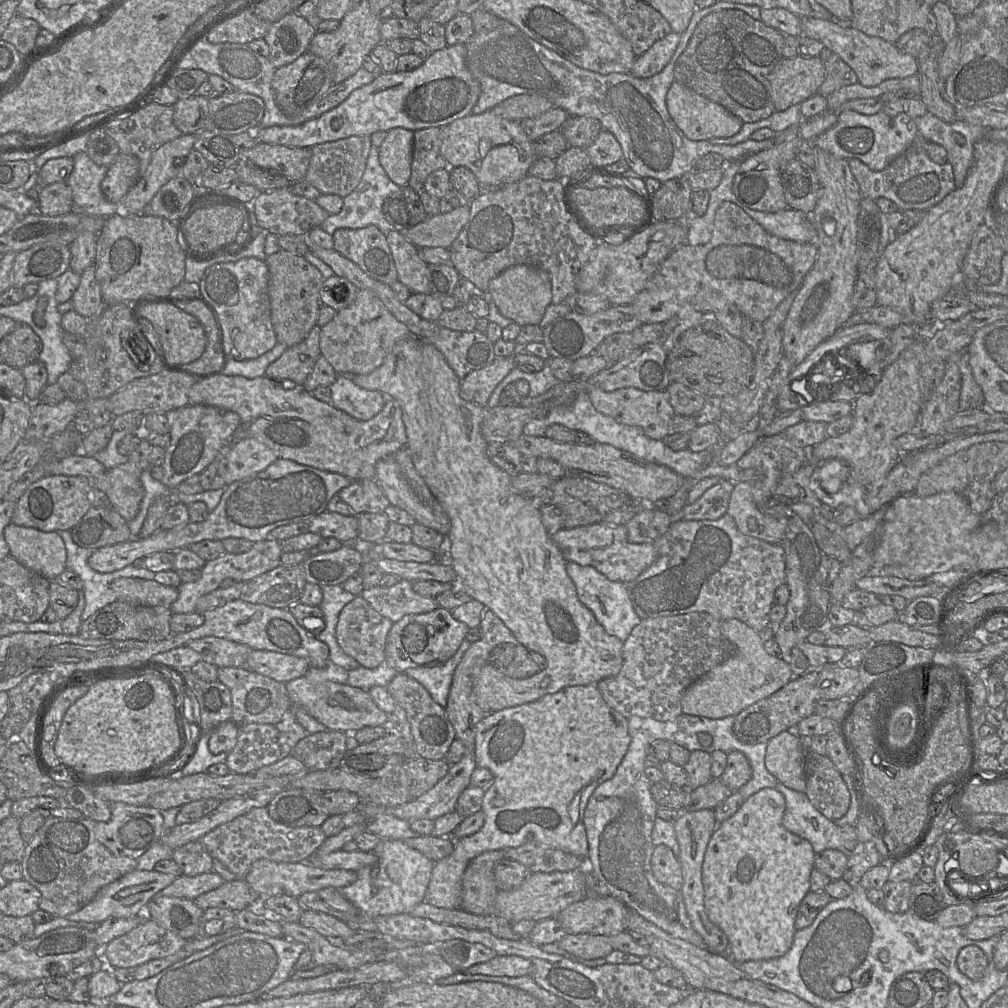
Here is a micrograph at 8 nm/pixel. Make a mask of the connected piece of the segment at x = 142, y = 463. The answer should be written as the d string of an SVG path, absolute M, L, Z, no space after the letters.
M146 439L128 456L127 462L106 470L100 476L88 478L91 486L103 491L113 508L127 521L138 514L144 496L140 476L150 467L149 454L152 445Z

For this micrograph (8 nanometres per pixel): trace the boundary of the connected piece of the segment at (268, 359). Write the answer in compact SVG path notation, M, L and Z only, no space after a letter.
M279 342L268 352L258 358L238 361L231 357L226 357L221 374L228 376L243 376L248 379L265 376L267 367L277 360L287 349Z

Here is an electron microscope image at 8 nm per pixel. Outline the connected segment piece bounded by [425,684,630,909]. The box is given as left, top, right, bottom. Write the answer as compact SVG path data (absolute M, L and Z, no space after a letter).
M589 684L589 685L580 685L580 686L568 686L565 687L561 690L559 690L558 692L555 693L551 693L551 694L546 694L544 695L542 698L534 701L534 702L530 702L530 703L526 703L526 704L522 704L522 705L518 705L518 706L514 706L514 707L509 707L509 708L505 708L502 710L498 710L492 713L487 714L481 721L478 722L478 724L476 725L475 728L475 742L476 742L476 759L477 759L477 766L480 767L485 767L488 768L492 773L493 773L493 783L490 785L490 787L488 787L485 790L485 794L483 797L483 801L482 801L482 811L484 812L485 815L485 819L484 819L484 824L482 826L482 828L476 832L473 835L464 837L464 838L460 838L460 839L454 839L454 850L453 852L437 861L434 862L434 866L433 866L433 870L432 870L432 874L431 874L431 878L429 881L429 885L426 891L426 896L425 896L425 901L433 906L436 907L440 907L440 908L445 908L445 909L456 909L456 908L460 908L460 901L461 901L461 891L462 891L462 880L463 880L463 875L464 875L464 871L467 867L467 865L469 864L469 862L471 860L473 860L476 856L478 856L481 853L487 852L487 851L491 851L491 850L500 850L500 849L508 849L508 848L515 848L515 847L519 847L525 843L536 843L542 846L548 846L548 847L552 847L552 848L556 848L559 850L562 850L566 853L570 853L576 856L579 856L581 858L584 858L586 860L586 867L587 867L587 857L588 857L588 852L589 852L589 848L588 848L588 841L587 841L587 835L586 835L586 830L585 830L585 826L583 823L583 817L584 817L584 812L587 806L587 803L589 801L589 798L591 797L591 795L593 794L594 790L603 782L611 779L620 763L622 762L625 754L627 753L629 744L630 744L630 734L629 734L629 730L628 730L628 720L626 717L624 717L621 713L617 712L616 710L614 710L613 708L611 708L603 699L602 694L598 688L598 685L596 684Z

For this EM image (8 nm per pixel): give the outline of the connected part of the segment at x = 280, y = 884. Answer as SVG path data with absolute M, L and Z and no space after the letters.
M267 859L253 862L245 881L258 896L288 895L298 898L306 892L318 891L323 888L343 888L357 879L357 872L345 869L322 869L308 862L278 863Z

